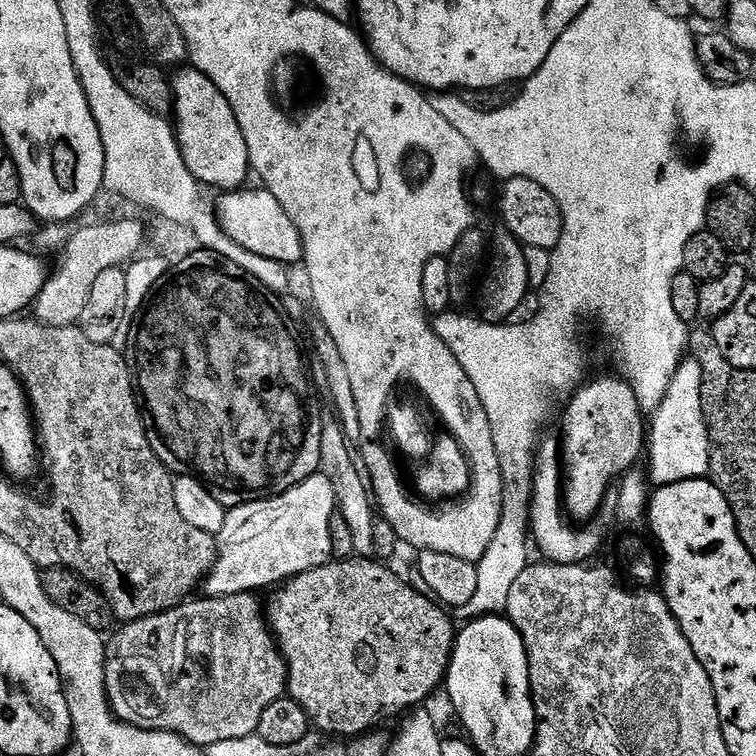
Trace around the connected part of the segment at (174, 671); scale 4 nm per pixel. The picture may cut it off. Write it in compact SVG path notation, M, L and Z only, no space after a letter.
M252 594L192 598L169 612L127 621L116 636L120 677L110 688L113 705L132 704L127 723L176 732L201 746L255 733L262 722L262 710L285 695L288 687L288 662L265 617L260 617L260 604L255 598Z

